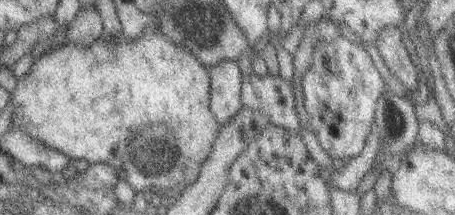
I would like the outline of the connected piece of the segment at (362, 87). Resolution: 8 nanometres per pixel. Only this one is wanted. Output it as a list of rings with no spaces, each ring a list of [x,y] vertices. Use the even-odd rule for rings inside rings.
[[[345,34],[327,43],[317,43],[313,47],[311,64],[303,72],[299,88],[301,88],[301,104],[309,116],[309,124],[319,146],[331,159],[339,158],[345,162],[357,155],[365,145],[367,133],[371,123],[374,122],[375,103],[388,87],[375,69],[369,55],[365,53],[363,44]]]

